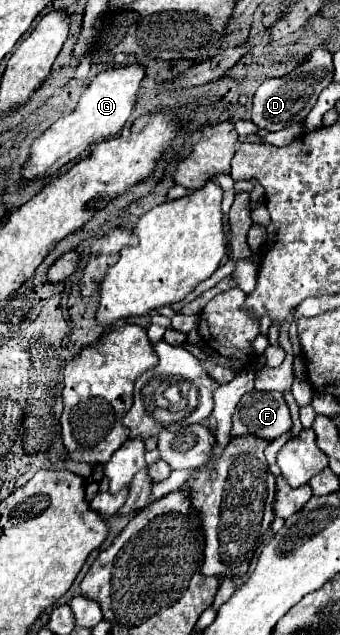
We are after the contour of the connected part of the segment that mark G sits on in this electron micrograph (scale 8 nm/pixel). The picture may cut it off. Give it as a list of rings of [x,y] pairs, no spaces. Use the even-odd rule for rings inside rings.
[[[132,63],[124,67],[112,67],[100,73],[90,87],[84,91],[80,97],[80,103],[76,111],[68,117],[62,117],[50,125],[48,131],[44,131],[32,145],[30,149],[30,159],[26,161],[22,169],[22,177],[32,179],[32,177],[48,177],[56,173],[62,165],[68,161],[76,159],[86,151],[86,145],[92,145],[96,141],[114,137],[128,117],[132,115],[136,103],[138,103],[138,93],[140,93],[140,83],[146,77],[146,67]]]

